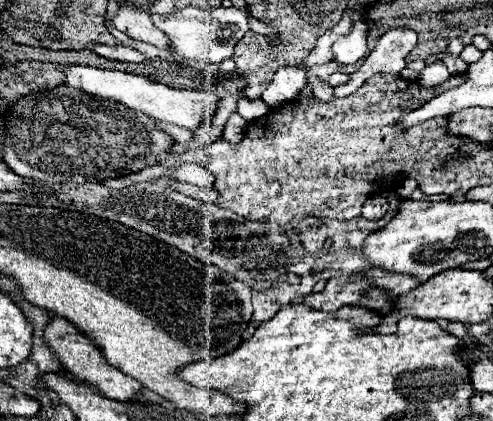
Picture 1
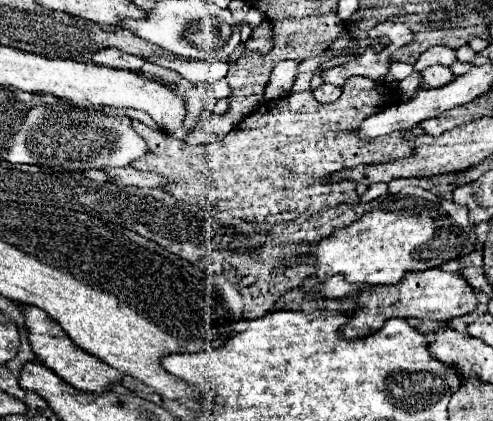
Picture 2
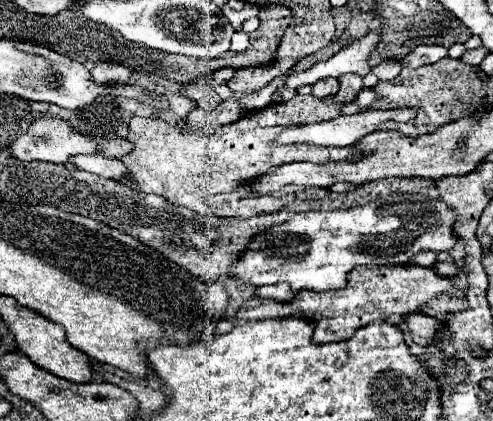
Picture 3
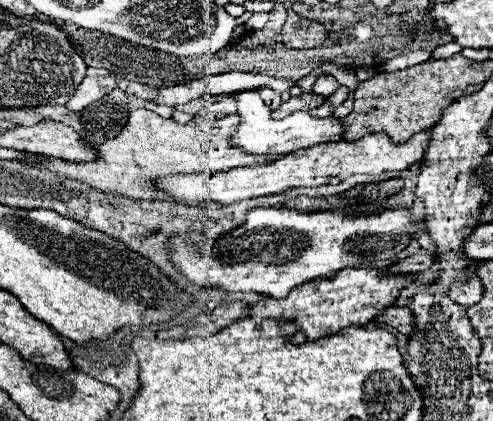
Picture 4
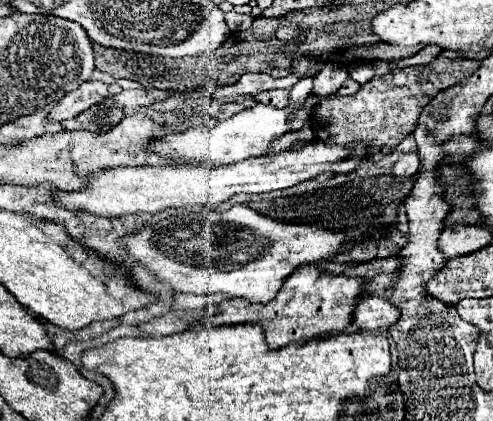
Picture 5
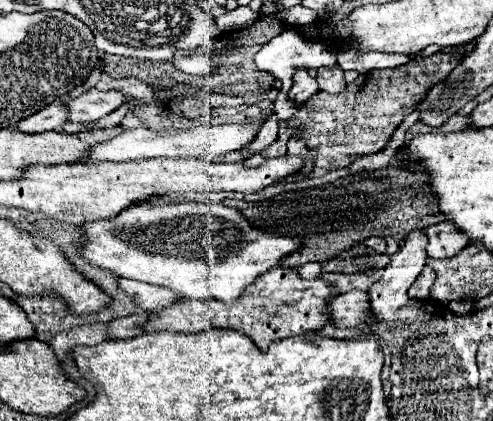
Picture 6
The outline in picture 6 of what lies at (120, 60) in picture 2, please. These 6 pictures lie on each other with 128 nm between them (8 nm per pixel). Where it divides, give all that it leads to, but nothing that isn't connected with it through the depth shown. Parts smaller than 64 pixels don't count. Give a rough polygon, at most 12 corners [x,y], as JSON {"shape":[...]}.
{"shape":[[50,104],[20,120],[26,134],[62,130],[68,112]]}

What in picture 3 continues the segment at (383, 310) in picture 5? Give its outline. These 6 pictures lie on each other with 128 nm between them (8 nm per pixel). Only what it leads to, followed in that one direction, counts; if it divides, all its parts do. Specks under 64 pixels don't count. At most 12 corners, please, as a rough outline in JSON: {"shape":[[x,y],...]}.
{"shape":[[428,314],[404,316],[412,340],[428,346],[440,322]]}

